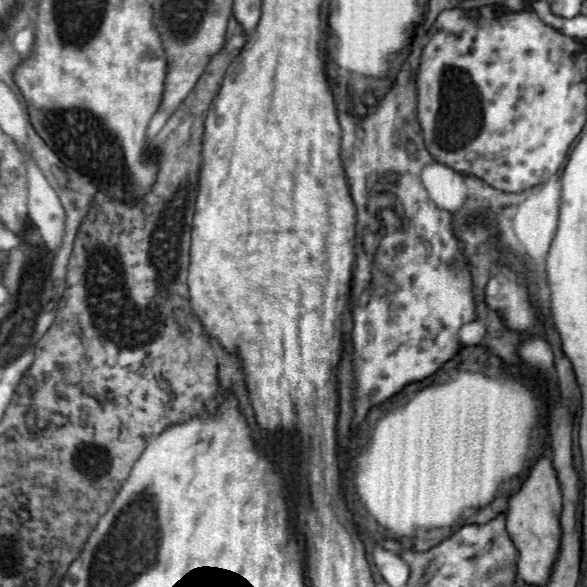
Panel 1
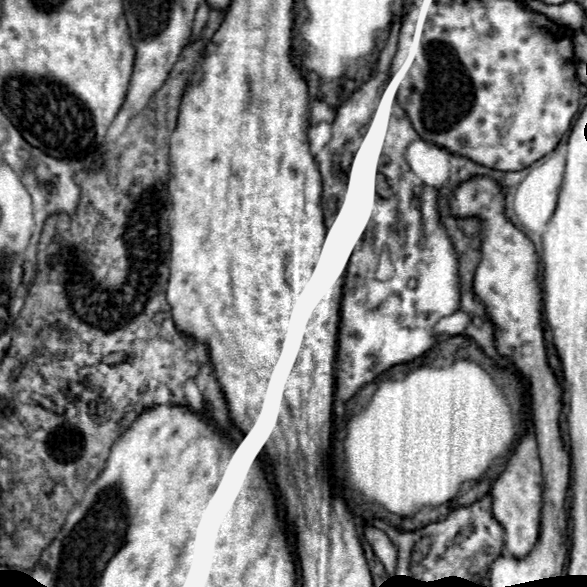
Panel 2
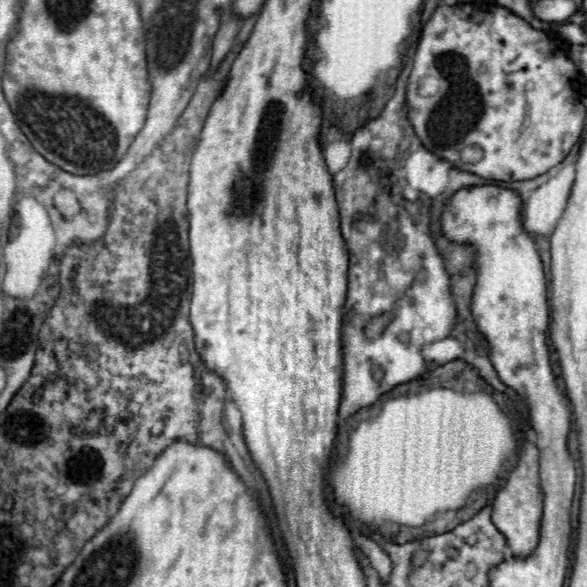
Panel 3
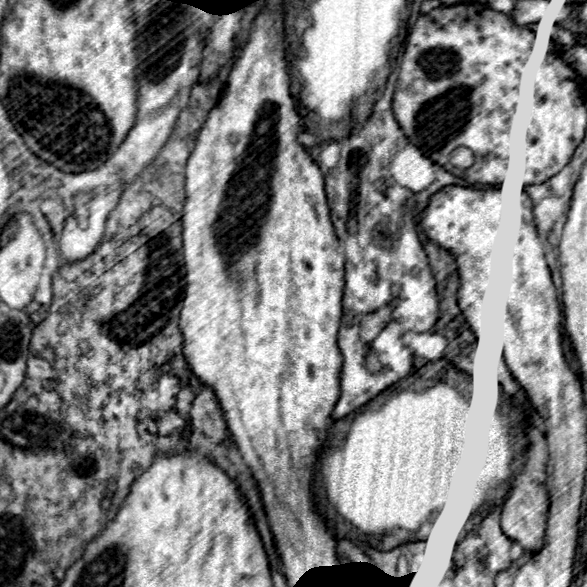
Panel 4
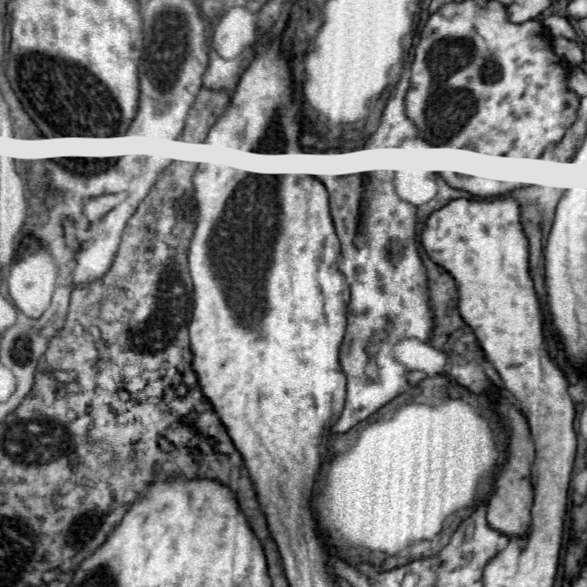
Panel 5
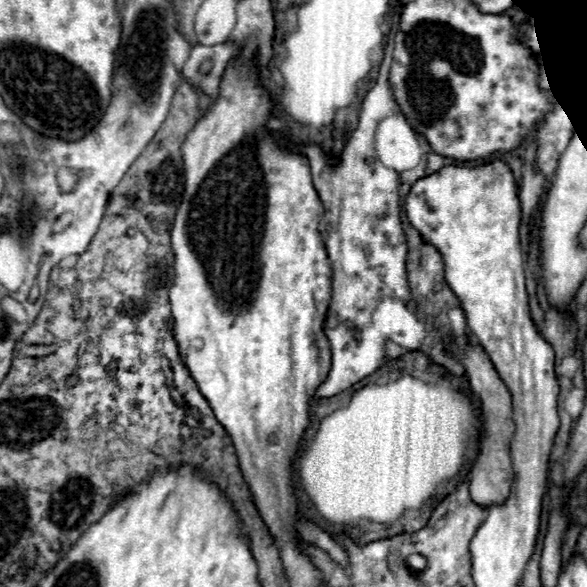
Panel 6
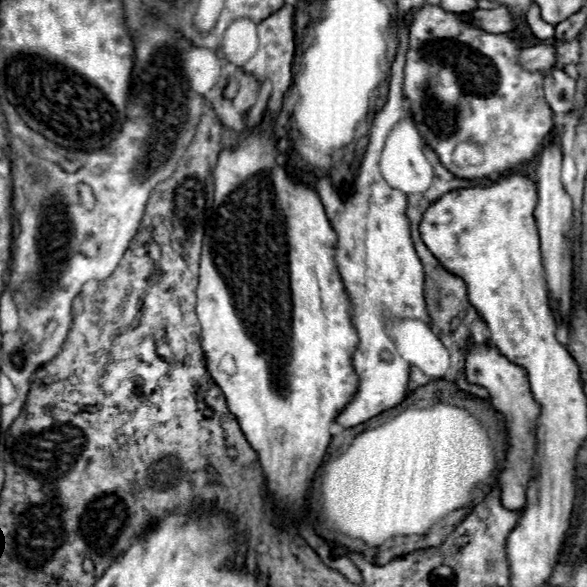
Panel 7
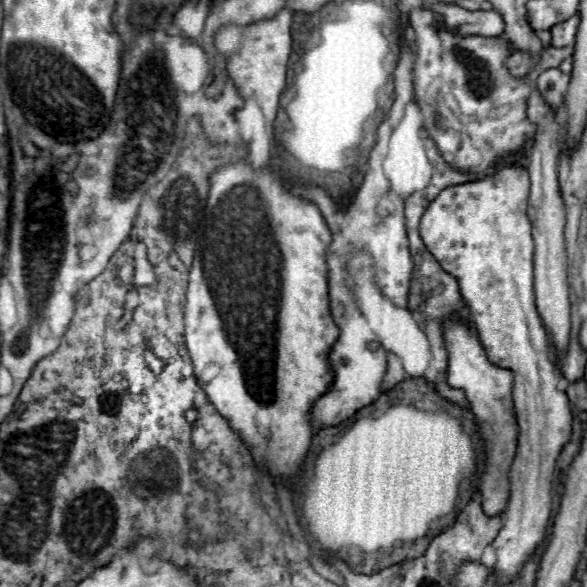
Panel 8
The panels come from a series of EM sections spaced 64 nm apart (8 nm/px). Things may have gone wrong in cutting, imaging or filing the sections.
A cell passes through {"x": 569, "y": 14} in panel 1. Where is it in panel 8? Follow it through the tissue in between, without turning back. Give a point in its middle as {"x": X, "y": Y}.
{"x": 466, "y": 23}

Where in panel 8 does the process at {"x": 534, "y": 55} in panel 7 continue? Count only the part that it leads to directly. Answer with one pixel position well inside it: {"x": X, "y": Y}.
{"x": 518, "y": 64}

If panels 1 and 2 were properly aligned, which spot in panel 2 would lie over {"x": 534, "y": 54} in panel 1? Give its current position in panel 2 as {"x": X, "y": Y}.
{"x": 523, "y": 38}

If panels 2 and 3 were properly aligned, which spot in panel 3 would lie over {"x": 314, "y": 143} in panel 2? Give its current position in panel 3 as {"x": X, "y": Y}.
{"x": 333, "y": 163}

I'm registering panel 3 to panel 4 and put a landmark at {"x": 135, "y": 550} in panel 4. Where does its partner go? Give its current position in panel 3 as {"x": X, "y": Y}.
{"x": 135, "y": 558}

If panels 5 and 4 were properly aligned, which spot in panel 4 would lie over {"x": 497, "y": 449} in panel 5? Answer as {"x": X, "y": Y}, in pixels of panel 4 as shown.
{"x": 509, "y": 450}

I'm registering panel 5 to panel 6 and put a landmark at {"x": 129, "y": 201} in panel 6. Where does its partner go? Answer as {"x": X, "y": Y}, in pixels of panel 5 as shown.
{"x": 147, "y": 230}

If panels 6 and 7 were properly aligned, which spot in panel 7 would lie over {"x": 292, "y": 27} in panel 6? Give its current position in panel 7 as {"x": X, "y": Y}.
{"x": 308, "y": 45}

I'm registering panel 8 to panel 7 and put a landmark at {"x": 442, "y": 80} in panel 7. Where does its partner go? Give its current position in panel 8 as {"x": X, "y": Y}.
{"x": 446, "y": 82}

